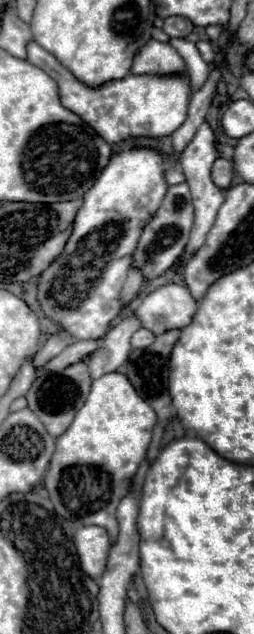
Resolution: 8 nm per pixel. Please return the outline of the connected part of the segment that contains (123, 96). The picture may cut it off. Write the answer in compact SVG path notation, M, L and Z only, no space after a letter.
M28 43L28 61L42 71L46 71L60 87L60 101L66 109L74 111L88 125L92 125L98 135L110 145L120 143L128 137L166 137L174 133L188 117L188 103L192 95L190 79L186 73L174 75L126 75L102 83L100 87L90 87L76 79L58 59L42 49L38 43Z

